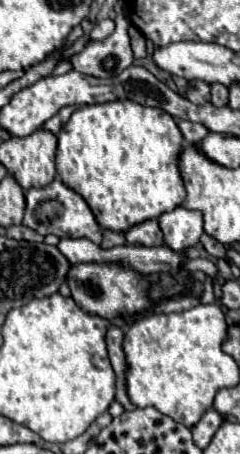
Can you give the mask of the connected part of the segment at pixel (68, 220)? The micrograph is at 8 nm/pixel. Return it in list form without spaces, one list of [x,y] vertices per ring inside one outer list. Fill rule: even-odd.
[[[57,177],[53,183],[49,183],[49,185],[45,185],[45,187],[39,187],[39,189],[29,189],[27,193],[25,193],[25,199],[27,199],[27,203],[31,203],[31,205],[27,205],[27,209],[25,209],[25,219],[23,219],[23,225],[27,225],[29,229],[35,229],[37,233],[41,233],[41,235],[47,235],[47,233],[53,233],[53,235],[57,235],[57,237],[87,237],[87,239],[91,239],[93,243],[101,243],[103,241],[103,233],[101,233],[101,227],[99,227],[99,223],[95,221],[95,215],[91,213],[91,209],[89,209],[89,205],[83,201],[83,197],[81,195],[77,195],[73,189],[69,189],[67,185],[63,185],[63,181]],[[43,199],[57,199],[59,203],[61,203],[61,215],[53,221],[53,223],[49,223],[49,225],[43,225],[43,223],[37,223],[35,219],[33,219],[33,211],[35,211],[35,205],[37,203],[41,203]]]

